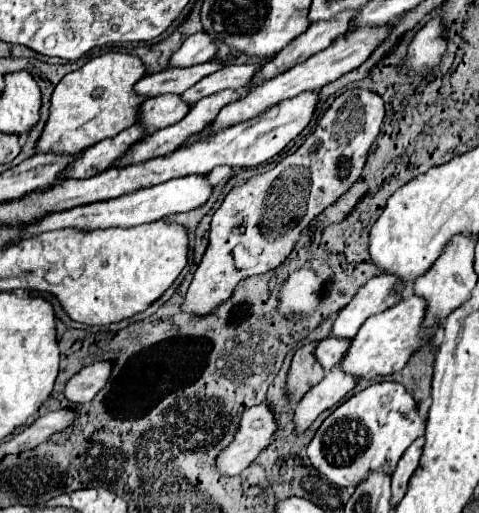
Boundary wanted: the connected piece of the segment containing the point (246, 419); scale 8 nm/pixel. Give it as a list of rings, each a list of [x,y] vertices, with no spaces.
[[[265,404],[245,410],[235,438],[215,458],[215,470],[223,476],[237,476],[257,458],[263,448],[271,444],[275,430],[277,424]]]

